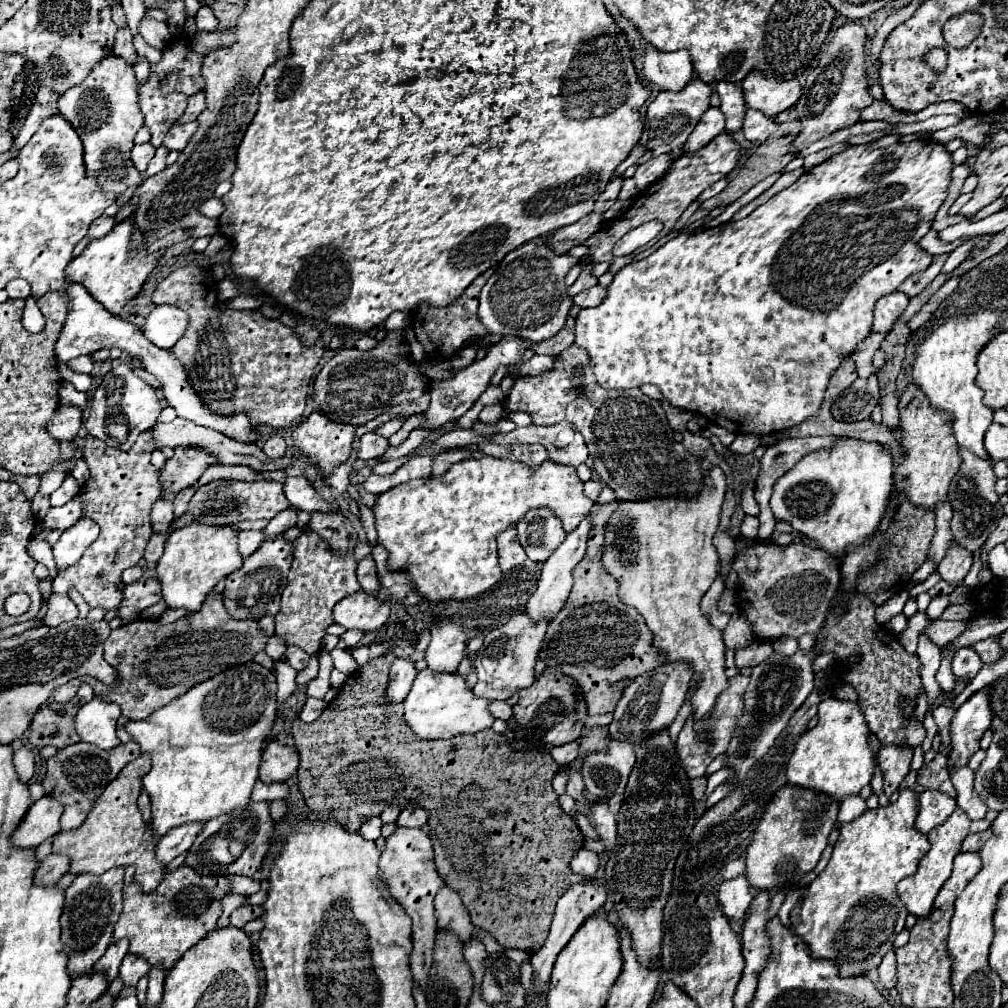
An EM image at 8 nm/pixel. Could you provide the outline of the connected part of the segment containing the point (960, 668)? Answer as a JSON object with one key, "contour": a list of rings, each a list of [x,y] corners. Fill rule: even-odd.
{"contour":[[[962,647],[956,651],[954,659],[952,659],[952,671],[958,677],[976,677],[976,673],[980,671],[982,661],[978,657],[978,653],[972,647]]]}

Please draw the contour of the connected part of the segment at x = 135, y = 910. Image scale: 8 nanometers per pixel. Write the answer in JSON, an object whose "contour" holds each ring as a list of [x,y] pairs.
{"contour":[[[180,865],[176,871],[166,873],[162,883],[152,893],[142,893],[138,883],[132,881],[134,869],[126,869],[124,877],[124,909],[114,927],[112,941],[128,939],[130,953],[146,959],[148,965],[162,965],[168,971],[190,947],[194,947],[208,931],[214,931],[220,903],[218,899],[228,893],[228,877],[202,877],[190,867]]]}

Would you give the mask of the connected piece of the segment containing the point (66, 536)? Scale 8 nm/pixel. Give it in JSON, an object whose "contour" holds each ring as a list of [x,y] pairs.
{"contour":[[[80,519],[78,523],[74,523],[74,527],[66,529],[66,533],[62,533],[58,543],[54,545],[54,561],[58,573],[72,567],[96,537],[98,525],[94,525],[94,521]]]}

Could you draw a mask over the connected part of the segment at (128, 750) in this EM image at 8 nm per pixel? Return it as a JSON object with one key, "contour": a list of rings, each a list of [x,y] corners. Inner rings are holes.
{"contour":[[[80,741],[66,749],[60,749],[54,757],[50,757],[46,761],[46,775],[42,779],[42,787],[46,789],[46,797],[58,799],[64,805],[64,813],[60,817],[62,831],[70,831],[70,829],[76,829],[78,825],[82,825],[94,799],[98,799],[102,795],[104,785],[108,785],[112,779],[116,779],[118,773],[124,769],[124,765],[134,761],[138,755],[140,755],[138,745],[134,745],[134,741],[120,743],[118,747],[114,747],[110,751],[94,749],[94,745],[86,745]]]}

